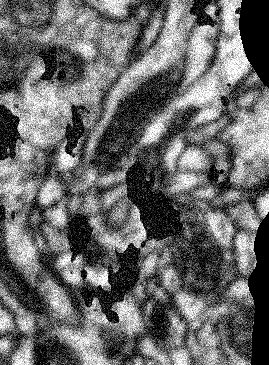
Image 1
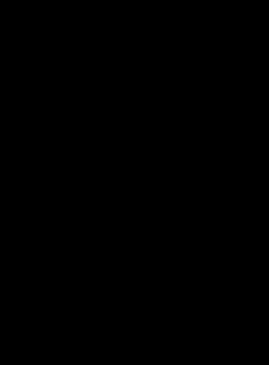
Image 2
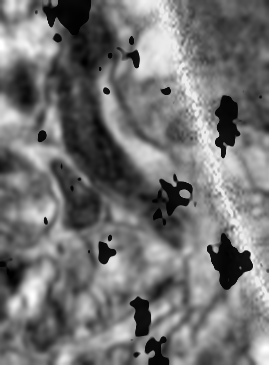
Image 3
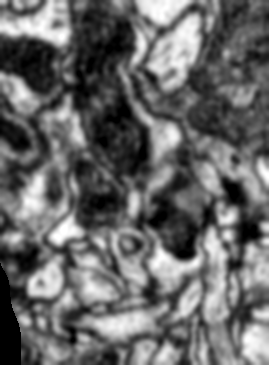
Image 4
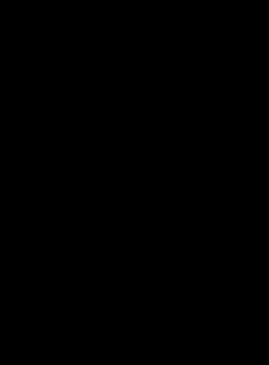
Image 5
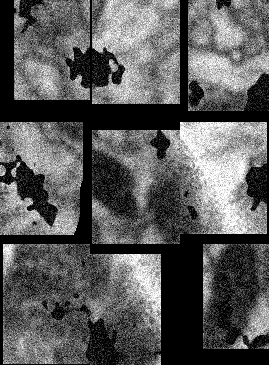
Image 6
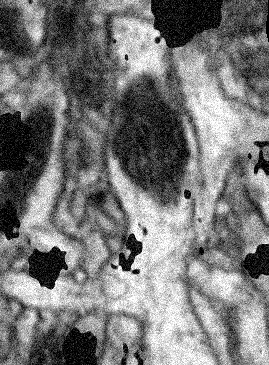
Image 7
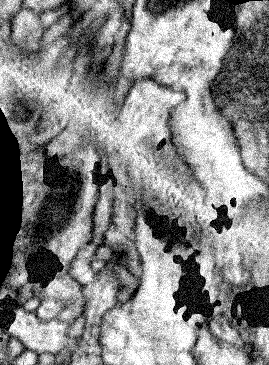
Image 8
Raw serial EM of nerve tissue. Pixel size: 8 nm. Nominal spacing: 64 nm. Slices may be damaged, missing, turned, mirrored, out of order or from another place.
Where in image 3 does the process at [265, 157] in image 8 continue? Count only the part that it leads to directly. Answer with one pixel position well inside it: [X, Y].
[259, 167]

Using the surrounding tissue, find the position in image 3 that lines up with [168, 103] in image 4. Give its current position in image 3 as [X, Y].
[143, 122]

